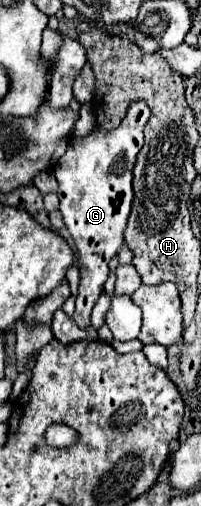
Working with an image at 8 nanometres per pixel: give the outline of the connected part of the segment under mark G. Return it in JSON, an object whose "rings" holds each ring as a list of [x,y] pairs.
{"rings":[[[136,101],[128,107],[128,115],[114,131],[94,129],[88,137],[74,137],[64,157],[60,157],[54,175],[58,179],[60,213],[66,229],[70,231],[78,257],[80,257],[80,285],[76,297],[74,321],[78,325],[90,325],[90,313],[94,303],[104,291],[104,283],[110,273],[110,259],[124,245],[124,227],[132,205],[132,167],[138,151],[144,145],[142,129],[150,117],[150,109],[144,101]]]}

